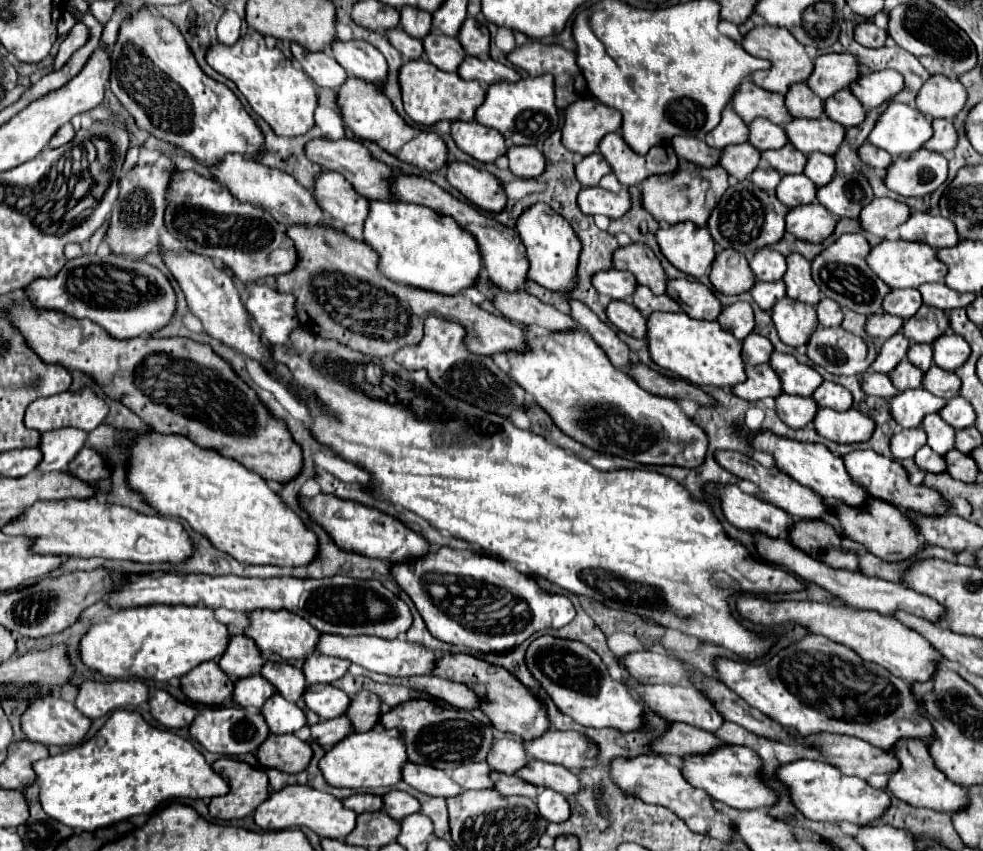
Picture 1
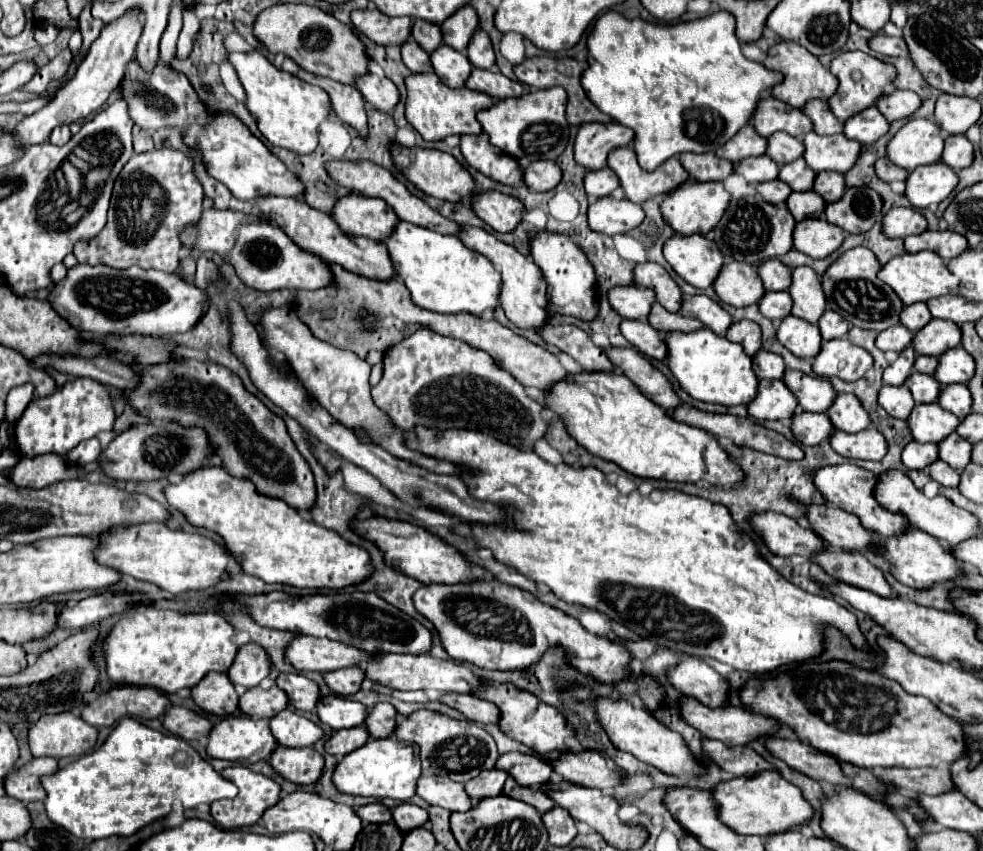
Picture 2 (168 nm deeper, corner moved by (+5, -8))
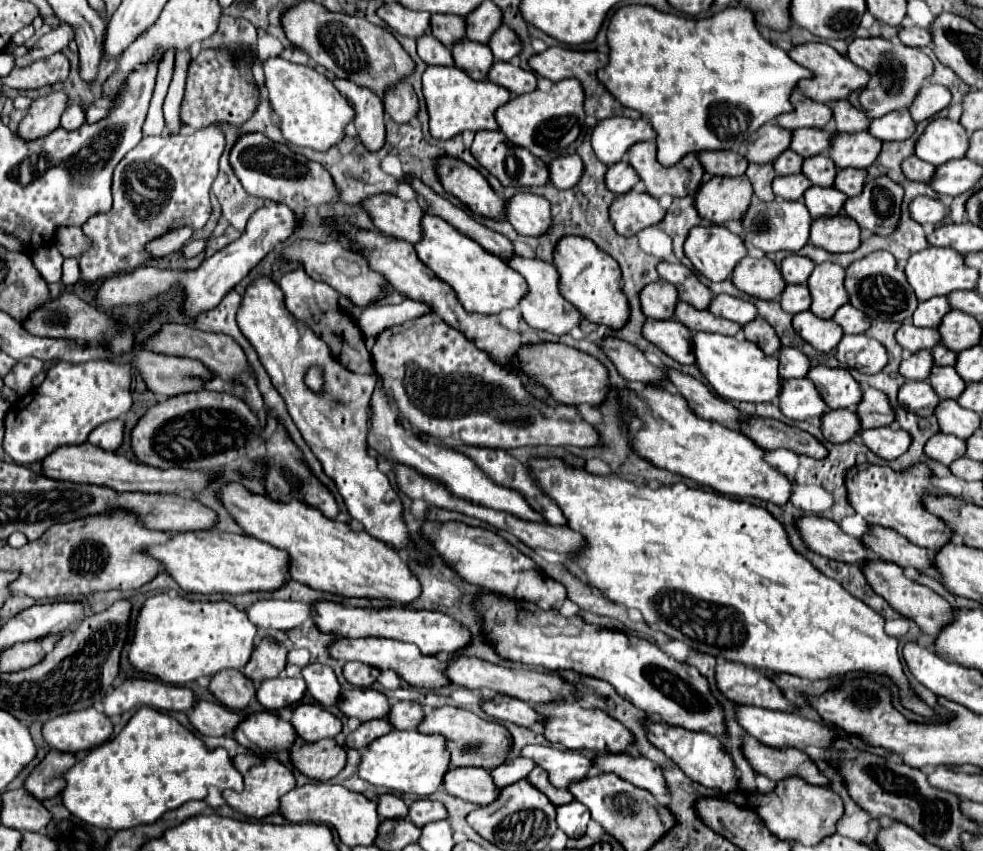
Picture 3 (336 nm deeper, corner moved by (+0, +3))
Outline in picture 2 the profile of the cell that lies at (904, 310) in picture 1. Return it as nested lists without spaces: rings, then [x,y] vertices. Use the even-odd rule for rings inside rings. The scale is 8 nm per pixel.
[[[915,303],[913,307],[903,307],[901,311],[901,325],[905,325],[911,333],[919,331],[931,321],[931,313],[925,303]]]

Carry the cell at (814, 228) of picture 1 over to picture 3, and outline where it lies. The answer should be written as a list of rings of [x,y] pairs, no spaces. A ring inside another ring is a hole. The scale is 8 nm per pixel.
[[[848,216],[820,218],[812,222],[810,242],[826,252],[854,252],[860,246],[860,226]]]

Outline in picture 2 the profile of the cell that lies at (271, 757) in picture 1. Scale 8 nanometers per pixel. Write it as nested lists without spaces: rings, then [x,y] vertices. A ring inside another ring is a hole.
[[[277,747],[269,757],[269,765],[287,781],[297,785],[315,783],[323,769],[323,757],[313,747]]]

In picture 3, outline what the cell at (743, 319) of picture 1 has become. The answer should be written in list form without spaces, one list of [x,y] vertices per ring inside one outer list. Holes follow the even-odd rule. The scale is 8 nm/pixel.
[[[760,316],[744,326],[744,338],[758,344],[758,348],[762,348],[762,352],[766,352],[770,356],[776,356],[782,348],[774,328]]]

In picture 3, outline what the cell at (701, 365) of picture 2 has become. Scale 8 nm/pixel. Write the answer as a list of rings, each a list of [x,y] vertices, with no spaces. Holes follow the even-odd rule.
[[[694,334],[694,354],[696,364],[716,390],[716,394],[724,400],[740,400],[740,402],[774,402],[780,394],[782,382],[778,374],[778,358],[766,356],[754,342],[744,338],[730,338],[722,334]]]

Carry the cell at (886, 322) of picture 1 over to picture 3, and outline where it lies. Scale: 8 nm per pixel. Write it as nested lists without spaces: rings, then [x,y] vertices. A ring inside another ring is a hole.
[[[906,322],[898,332],[896,332],[898,344],[908,350],[908,352],[918,352],[918,350],[932,350],[934,346],[940,344],[940,332],[934,328],[918,328],[910,322]]]

